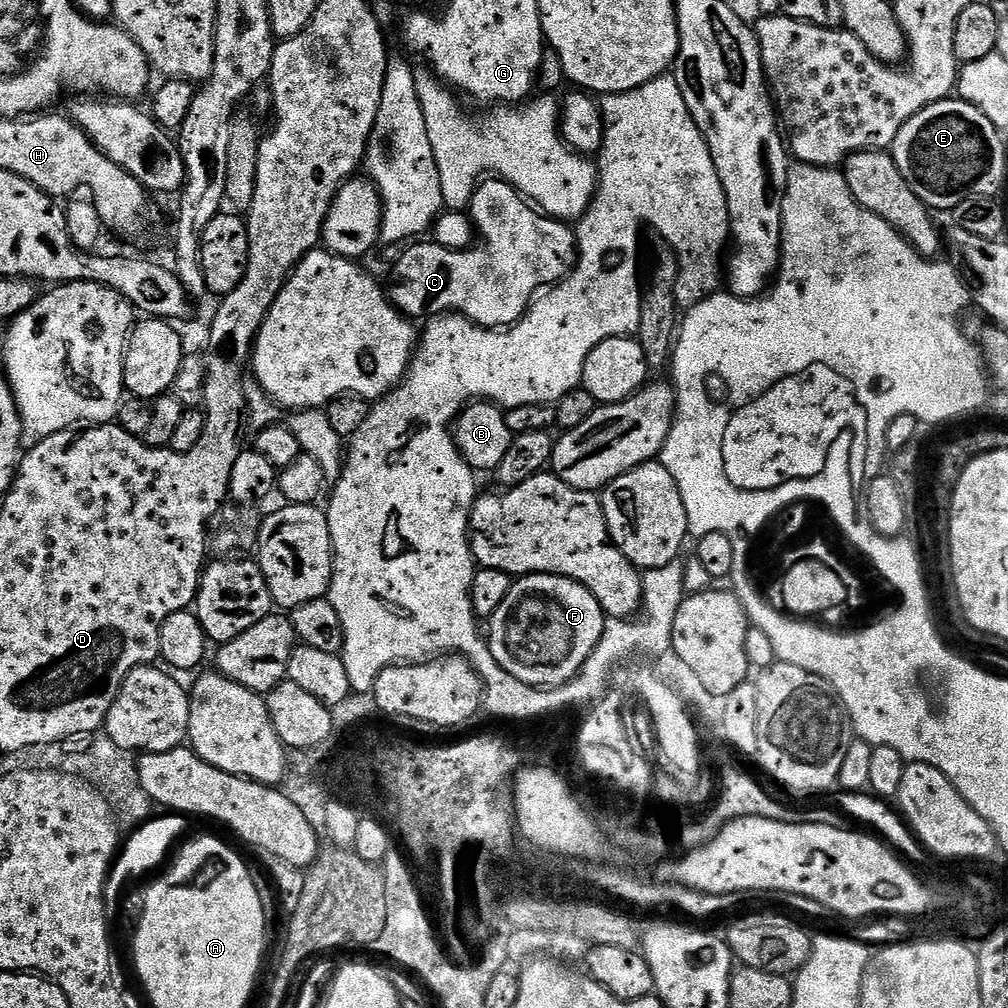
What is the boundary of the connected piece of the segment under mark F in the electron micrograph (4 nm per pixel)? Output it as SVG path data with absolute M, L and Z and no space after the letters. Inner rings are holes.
M529 572L527 576L513 579L506 598L502 598L502 606L498 606L498 610L494 610L494 614L487 621L488 649L494 654L498 666L514 674L514 678L535 688L559 688L573 680L590 658L602 636L605 619L600 603L596 601L594 594L590 594L590 590L586 590L586 586L565 576Z

